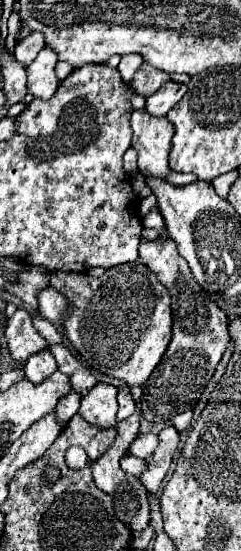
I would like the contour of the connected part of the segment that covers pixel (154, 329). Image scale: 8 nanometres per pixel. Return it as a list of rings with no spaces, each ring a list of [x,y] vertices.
[[[137,260],[133,264],[113,266],[103,276],[53,272],[51,286],[63,292],[73,304],[73,312],[65,320],[65,332],[89,366],[107,376],[115,376],[129,386],[143,386],[171,342],[171,296],[167,288],[159,284],[157,276],[141,260]]]

